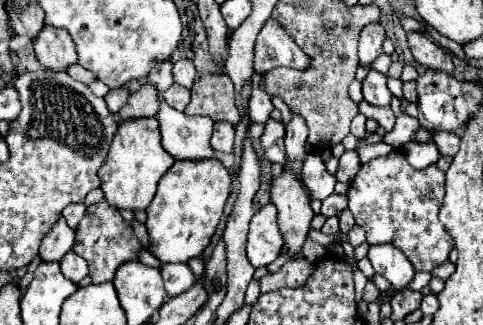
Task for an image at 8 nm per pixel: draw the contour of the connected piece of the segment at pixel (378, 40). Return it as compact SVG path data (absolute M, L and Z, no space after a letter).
M369 23L369 27L363 27L359 35L359 63L363 67L371 65L383 53L383 41L385 29L381 23Z

